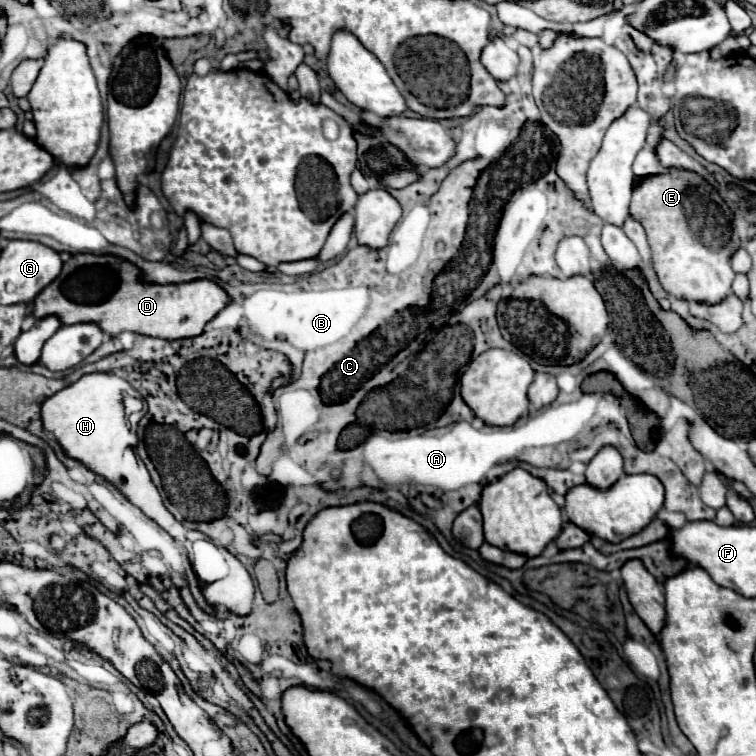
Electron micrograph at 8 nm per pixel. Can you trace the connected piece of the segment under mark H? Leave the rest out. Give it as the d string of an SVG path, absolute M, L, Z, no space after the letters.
M86 373L76 383L60 389L52 397L48 397L42 405L42 423L44 429L54 433L58 443L64 447L68 457L82 461L86 467L90 467L94 473L106 477L110 483L120 487L120 457L124 453L126 445L126 413L124 413L124 379L120 379L114 373Z

